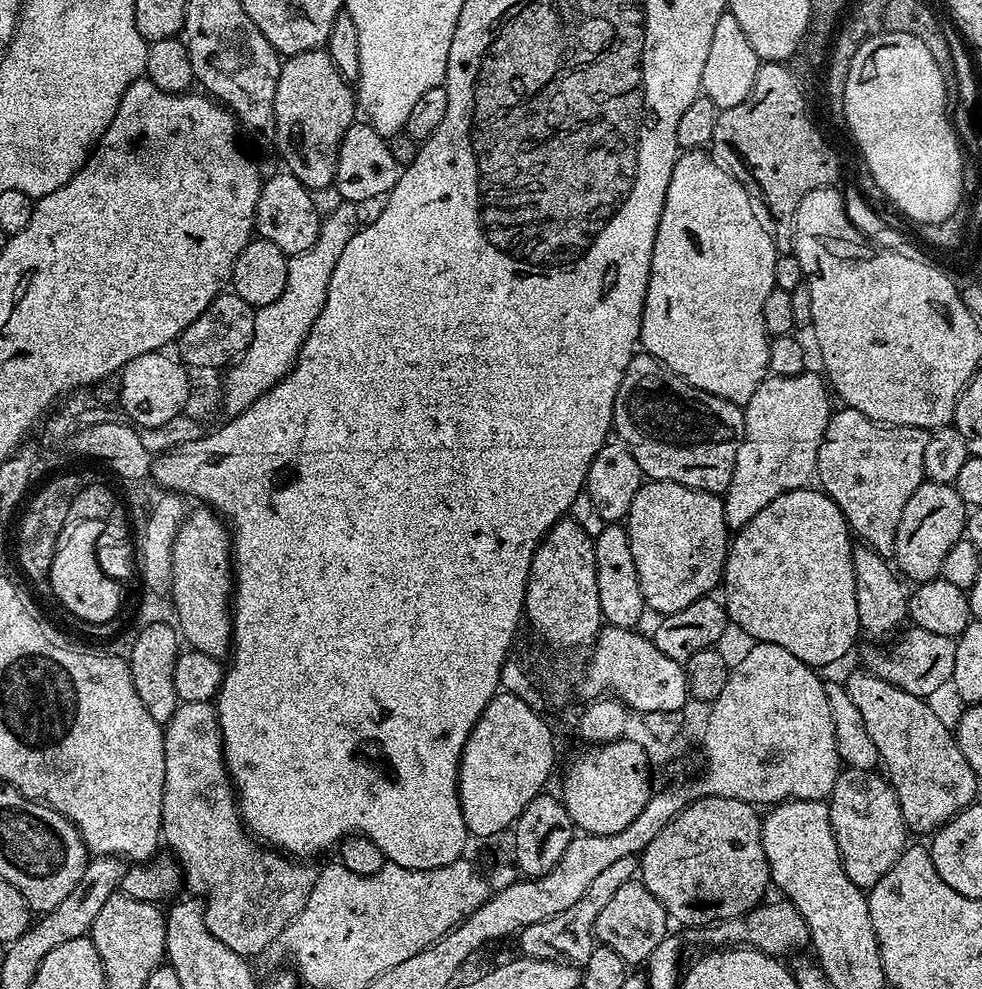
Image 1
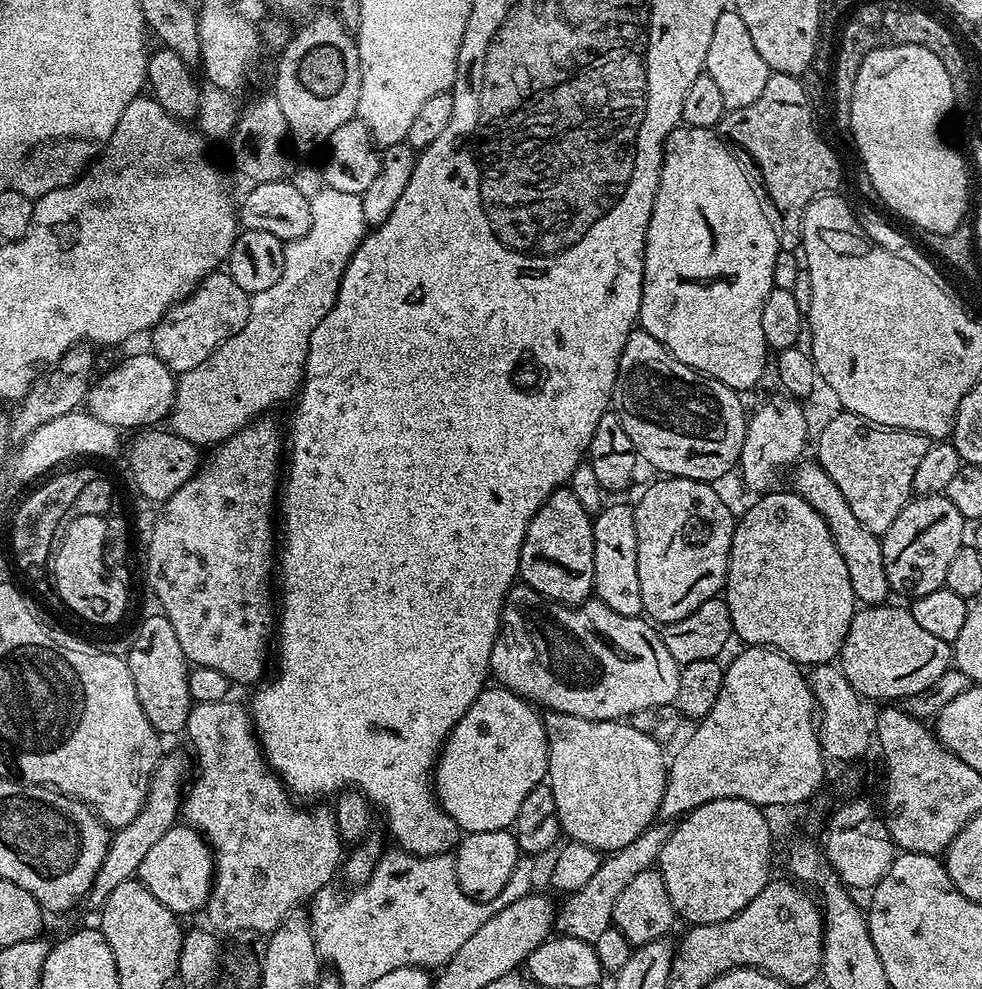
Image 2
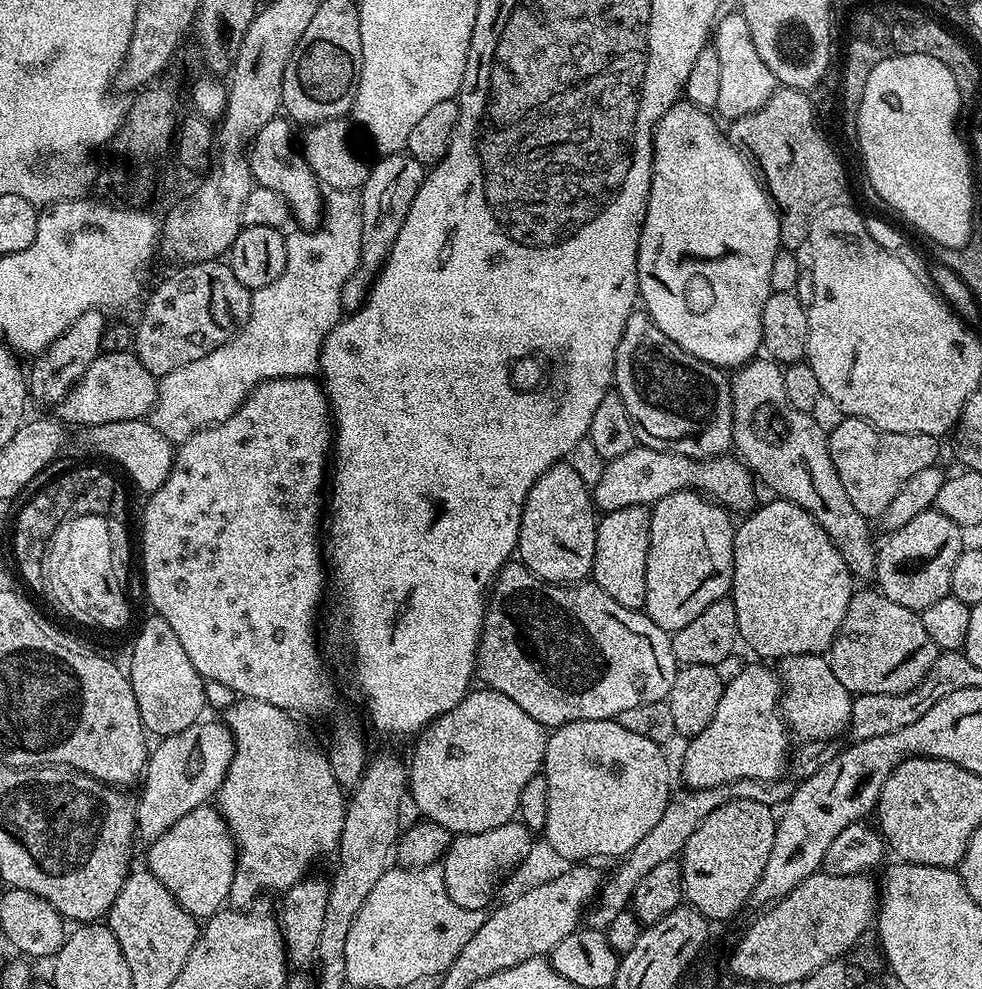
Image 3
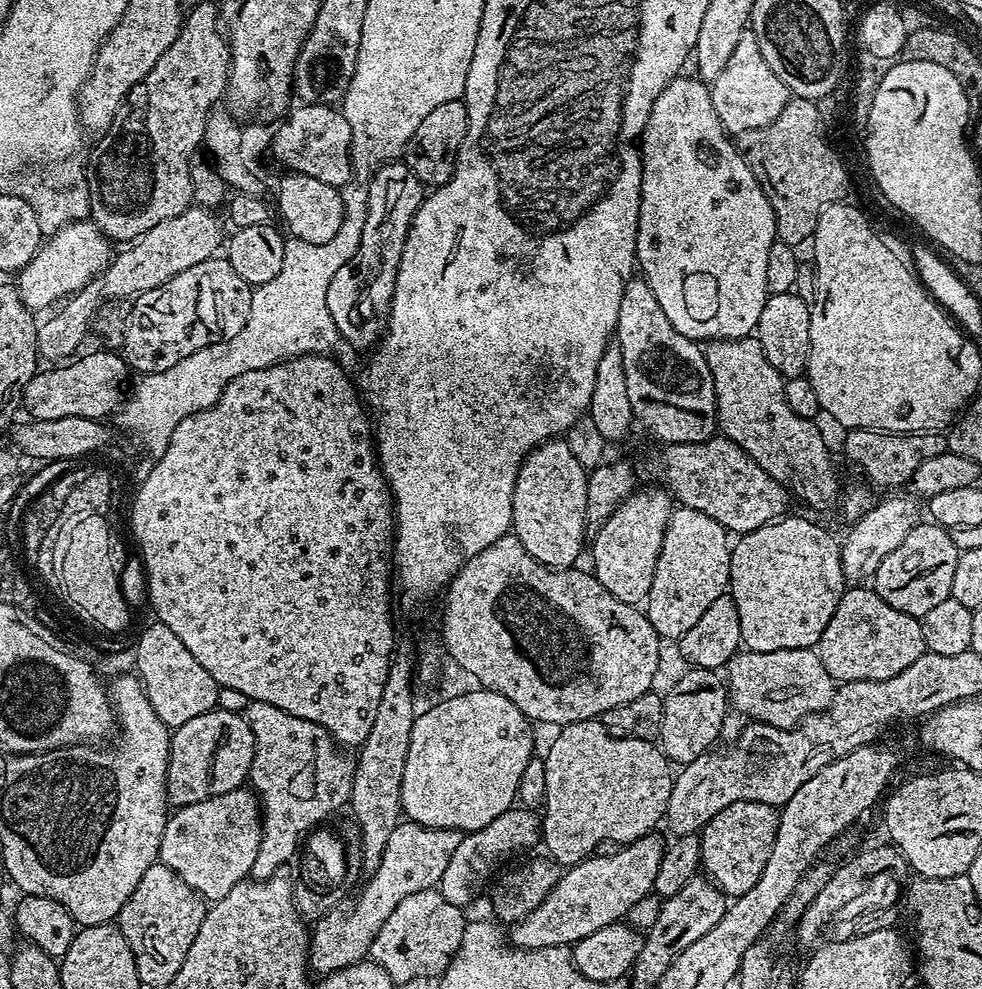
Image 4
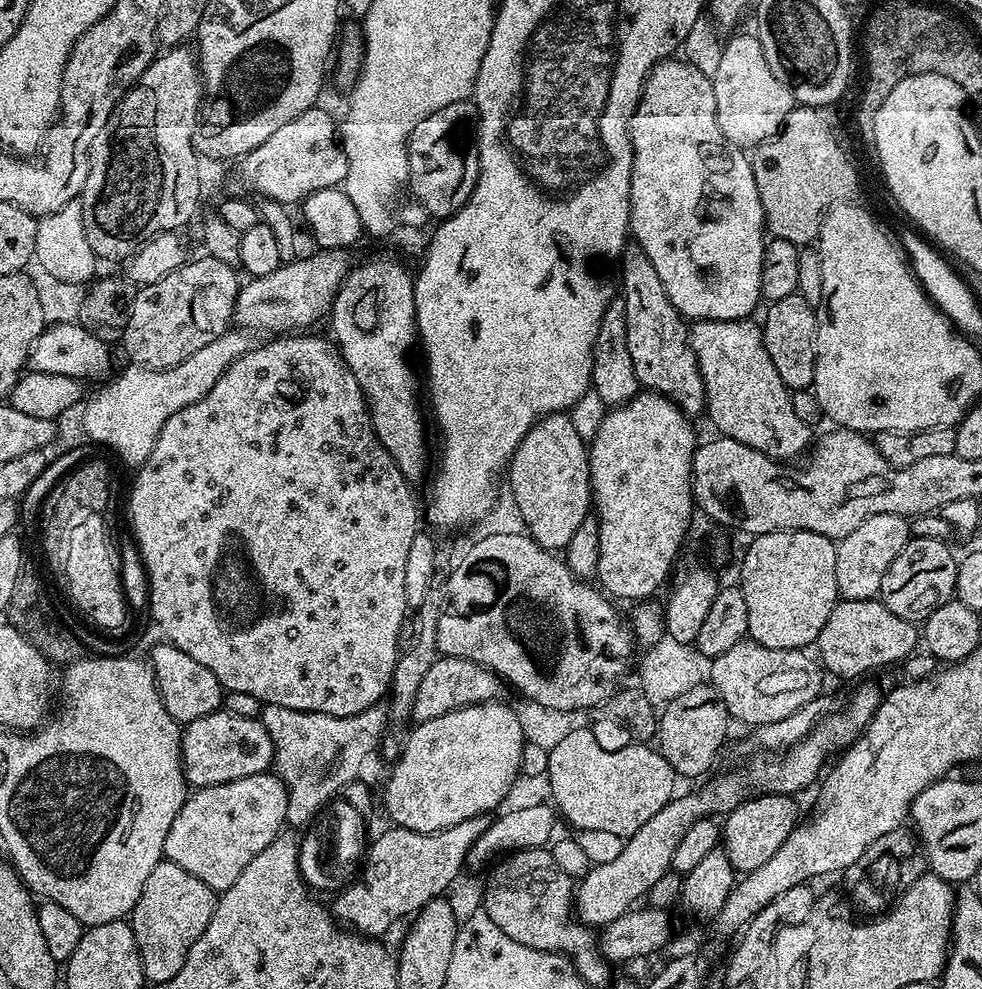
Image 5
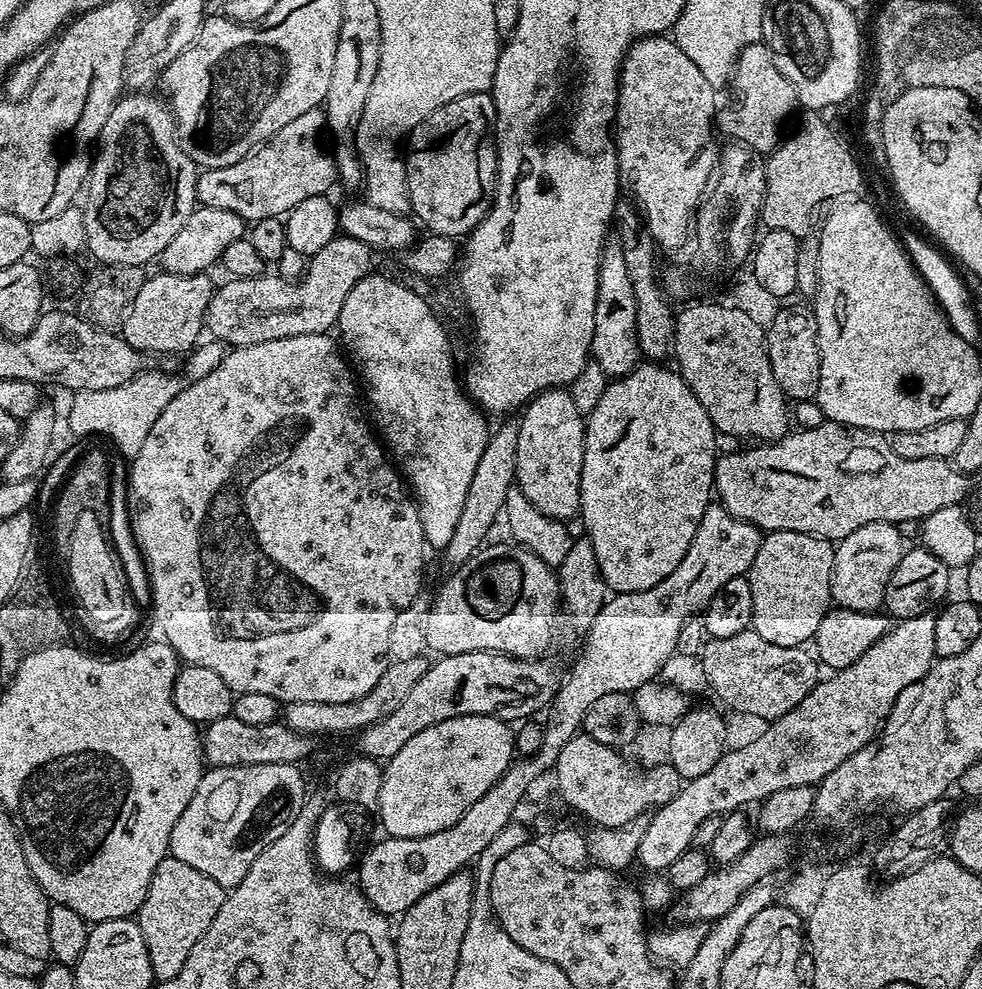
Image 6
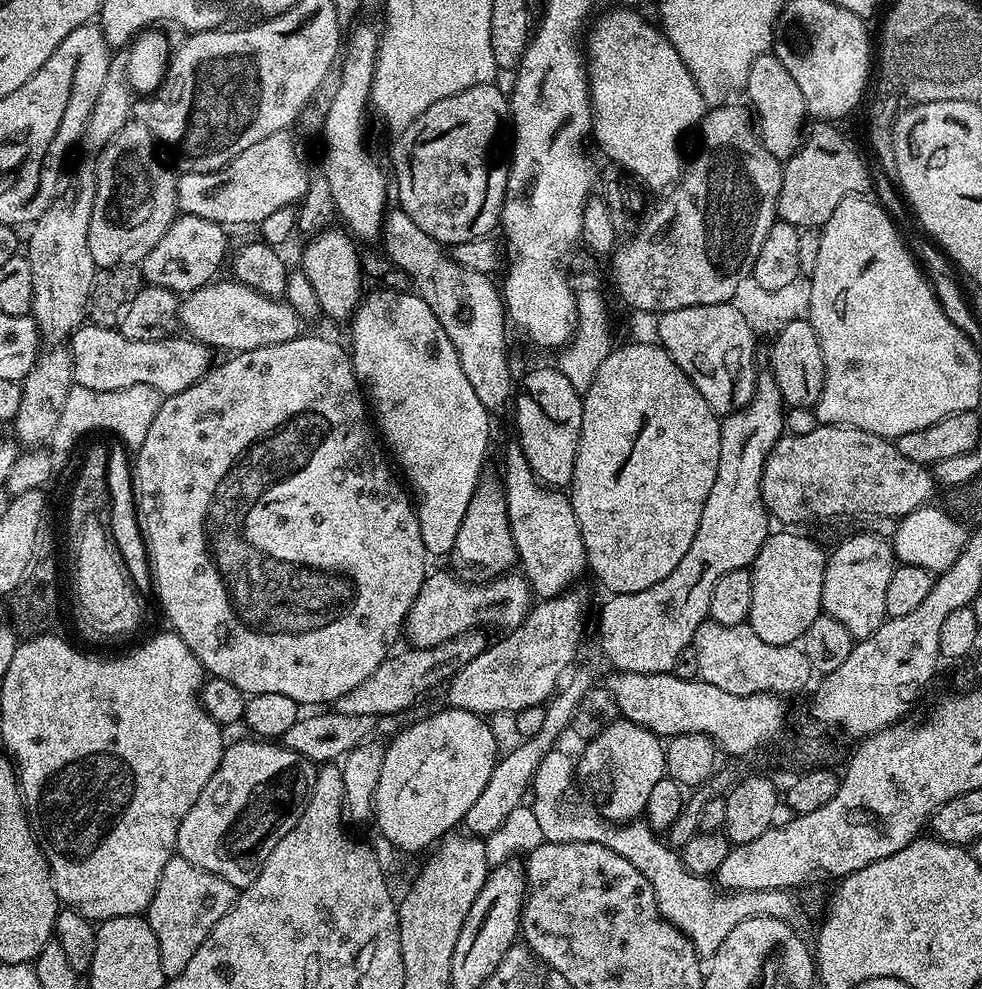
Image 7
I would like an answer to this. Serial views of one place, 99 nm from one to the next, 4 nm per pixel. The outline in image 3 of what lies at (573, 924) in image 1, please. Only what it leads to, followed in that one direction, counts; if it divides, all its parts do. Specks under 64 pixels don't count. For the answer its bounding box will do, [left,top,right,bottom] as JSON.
[586,780,790,930]

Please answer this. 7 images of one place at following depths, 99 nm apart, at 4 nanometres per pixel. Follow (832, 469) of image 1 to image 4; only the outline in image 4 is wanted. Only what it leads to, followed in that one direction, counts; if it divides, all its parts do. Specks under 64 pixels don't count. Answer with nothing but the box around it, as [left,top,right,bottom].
[843,428,946,490]

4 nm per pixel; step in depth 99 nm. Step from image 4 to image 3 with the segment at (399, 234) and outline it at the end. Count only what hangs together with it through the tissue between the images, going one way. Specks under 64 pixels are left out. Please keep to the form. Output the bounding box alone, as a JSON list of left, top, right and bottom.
[342,152,426,310]

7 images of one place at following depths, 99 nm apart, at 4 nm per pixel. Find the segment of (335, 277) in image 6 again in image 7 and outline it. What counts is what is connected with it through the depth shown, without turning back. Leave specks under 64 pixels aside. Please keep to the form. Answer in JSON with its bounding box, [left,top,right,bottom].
[179,278,302,354]

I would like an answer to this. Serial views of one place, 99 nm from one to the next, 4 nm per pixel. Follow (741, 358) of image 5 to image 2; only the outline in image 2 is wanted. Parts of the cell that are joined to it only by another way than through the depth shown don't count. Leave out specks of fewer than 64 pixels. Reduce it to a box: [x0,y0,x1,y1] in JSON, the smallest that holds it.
[794,462,890,606]

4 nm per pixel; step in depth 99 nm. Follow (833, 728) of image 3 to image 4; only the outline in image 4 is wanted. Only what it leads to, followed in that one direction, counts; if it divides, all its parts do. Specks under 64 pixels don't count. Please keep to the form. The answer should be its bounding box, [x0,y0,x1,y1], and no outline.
[726,648,838,728]

